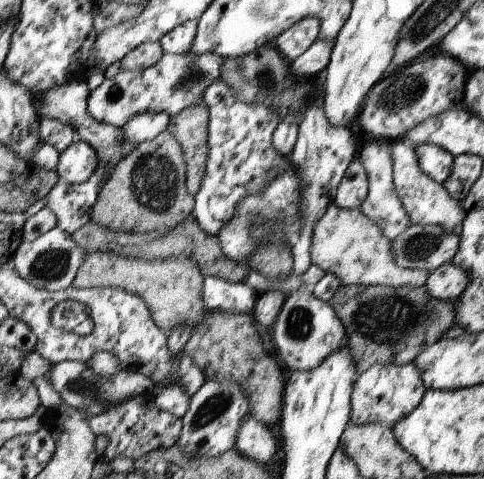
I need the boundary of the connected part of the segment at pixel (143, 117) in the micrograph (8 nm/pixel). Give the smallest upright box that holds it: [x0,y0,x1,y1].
[122,111,171,147]

